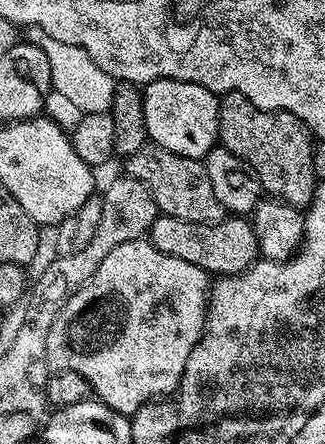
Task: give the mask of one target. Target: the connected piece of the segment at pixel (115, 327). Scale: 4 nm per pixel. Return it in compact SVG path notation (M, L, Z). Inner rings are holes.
M146 238L125 241L125 245L117 245L117 249L113 249L113 253L109 253L105 261L101 261L97 273L93 273L93 277L89 277L89 281L85 281L85 285L81 285L81 289L77 289L77 293L69 297L61 313L57 313L57 321L53 321L49 329L47 366L52 372L70 371L72 376L79 378L80 375L81 378L88 379L92 389L95 390L92 391L94 398L100 403L109 405L109 409L128 417L134 415L137 409L141 409L141 405L158 400L160 397L174 396L179 390L179 382L185 373L185 361L189 361L189 353L193 353L193 345L197 345L197 341L203 335L204 327L207 326L207 305L212 286L212 276L208 275L205 269L197 265L189 265L189 261L181 261L181 257L161 253Z

